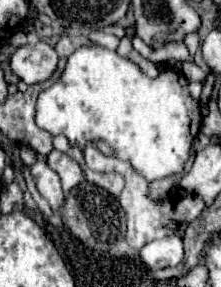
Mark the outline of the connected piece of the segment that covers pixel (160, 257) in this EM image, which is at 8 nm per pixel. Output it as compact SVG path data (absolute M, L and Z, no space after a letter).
M177 236L153 240L145 248L141 248L139 256L151 270L171 268L183 262L183 242Z

